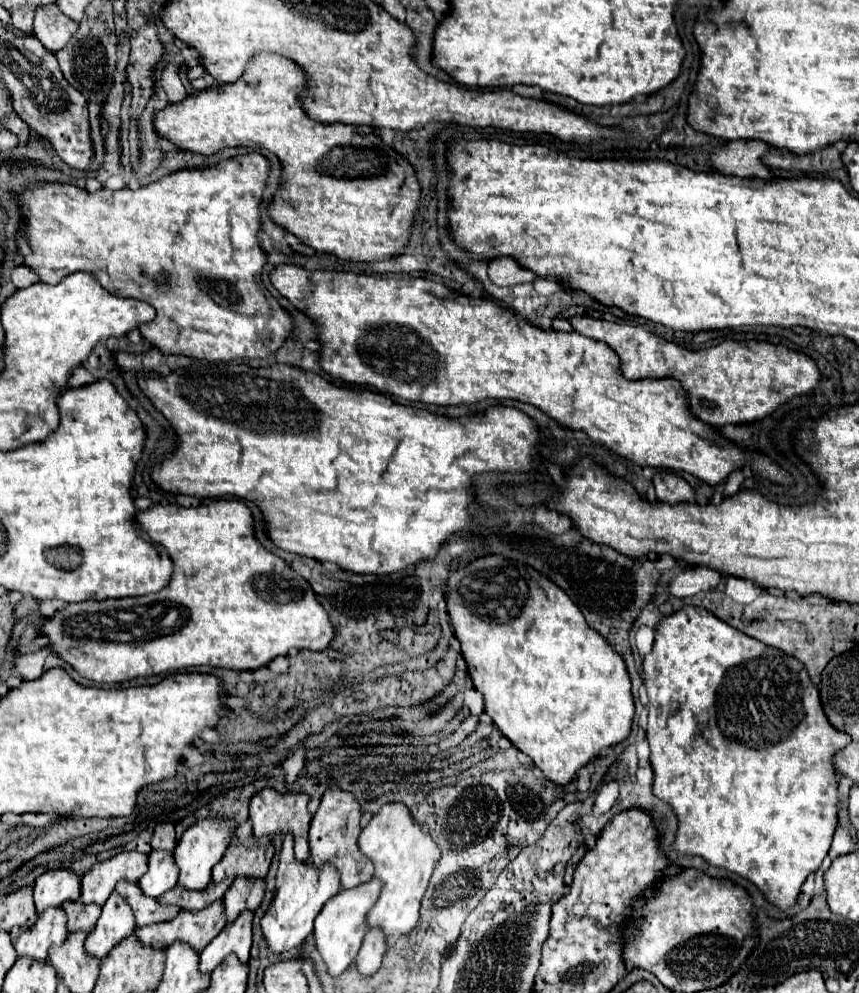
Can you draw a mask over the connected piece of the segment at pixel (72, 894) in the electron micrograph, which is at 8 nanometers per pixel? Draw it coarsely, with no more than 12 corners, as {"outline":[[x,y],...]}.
{"outline":[[47,871],[33,887],[37,915],[79,899],[79,877]]}

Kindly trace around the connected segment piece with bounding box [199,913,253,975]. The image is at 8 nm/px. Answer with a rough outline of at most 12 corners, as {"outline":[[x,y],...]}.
{"outline":[[241,913],[199,955],[199,971],[213,973],[227,955],[247,963],[251,913]]}

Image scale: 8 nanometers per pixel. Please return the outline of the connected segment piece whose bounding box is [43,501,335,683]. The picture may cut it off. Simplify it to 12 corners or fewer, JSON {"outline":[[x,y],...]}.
{"outline":[[243,501],[155,505],[143,597],[43,623],[81,677],[255,671],[335,637]]}

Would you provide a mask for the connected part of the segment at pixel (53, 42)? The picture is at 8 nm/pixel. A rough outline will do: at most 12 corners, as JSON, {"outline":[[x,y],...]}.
{"outline":[[55,3],[35,11],[33,33],[51,53],[71,41],[79,25]]}

